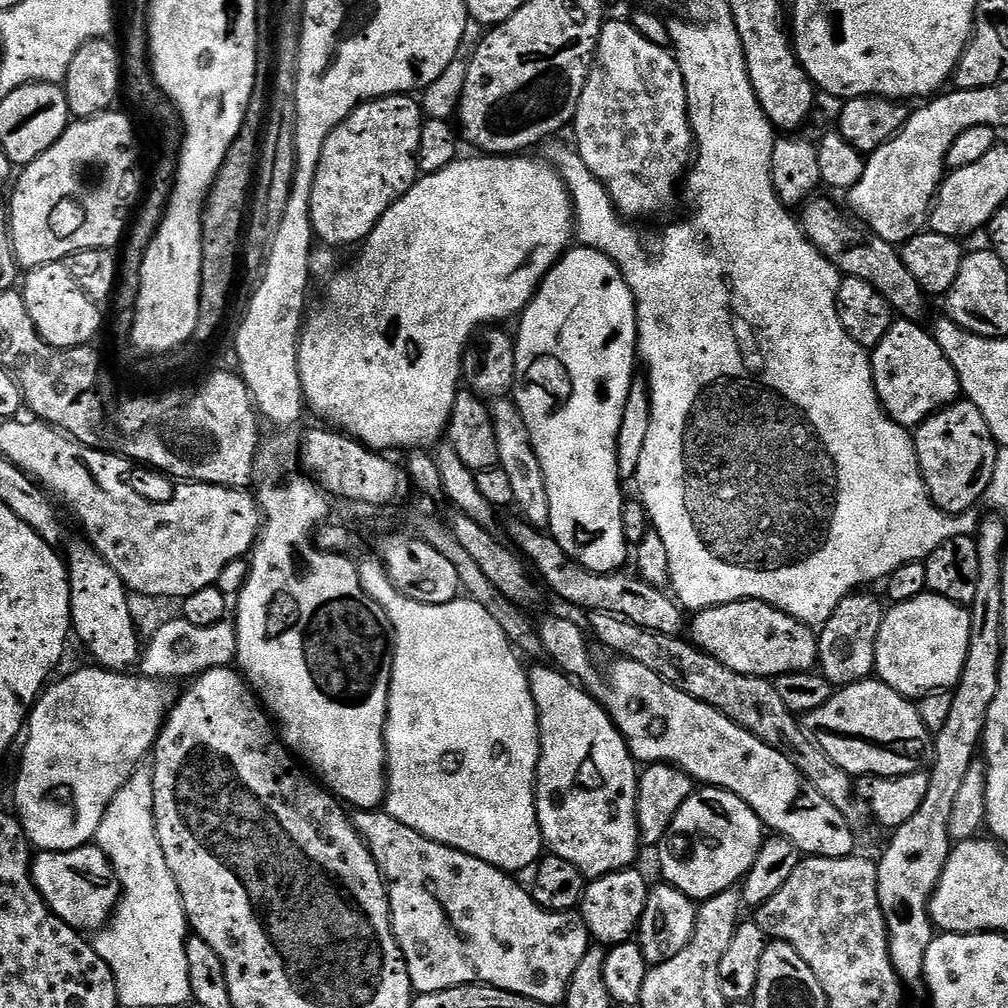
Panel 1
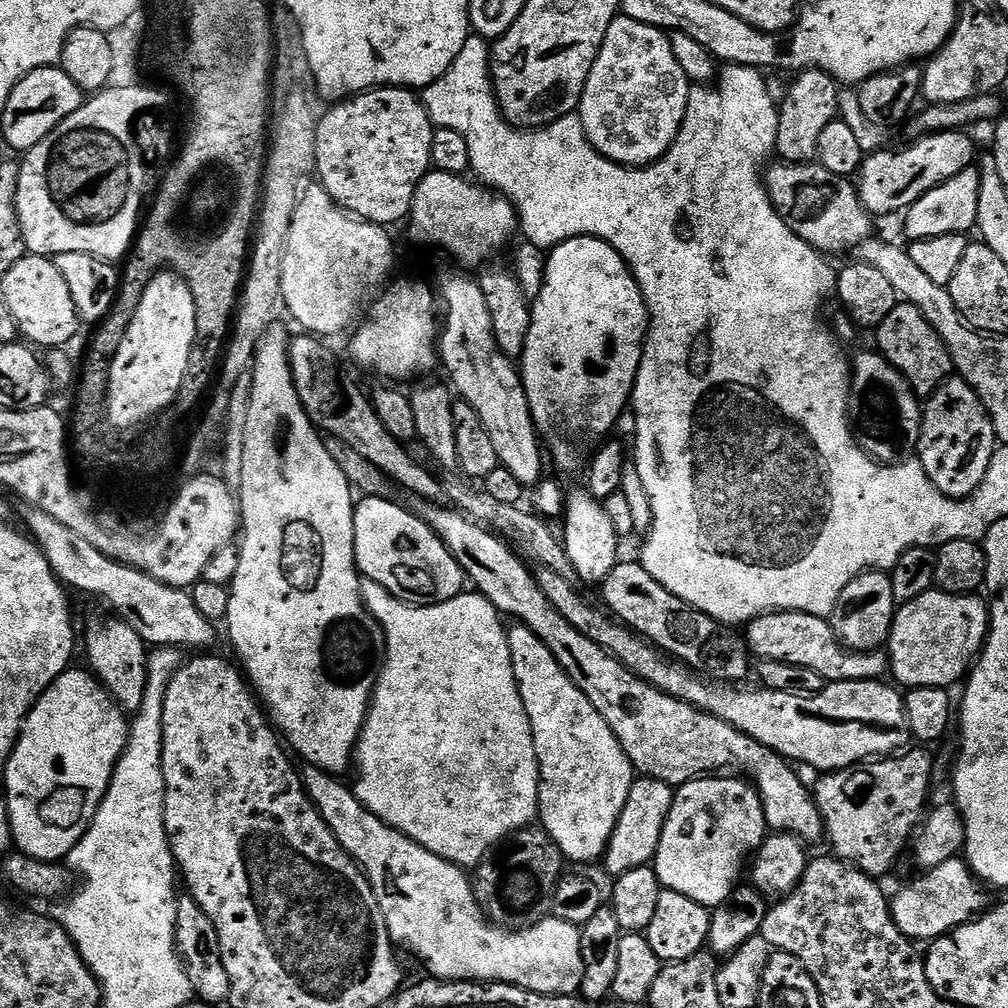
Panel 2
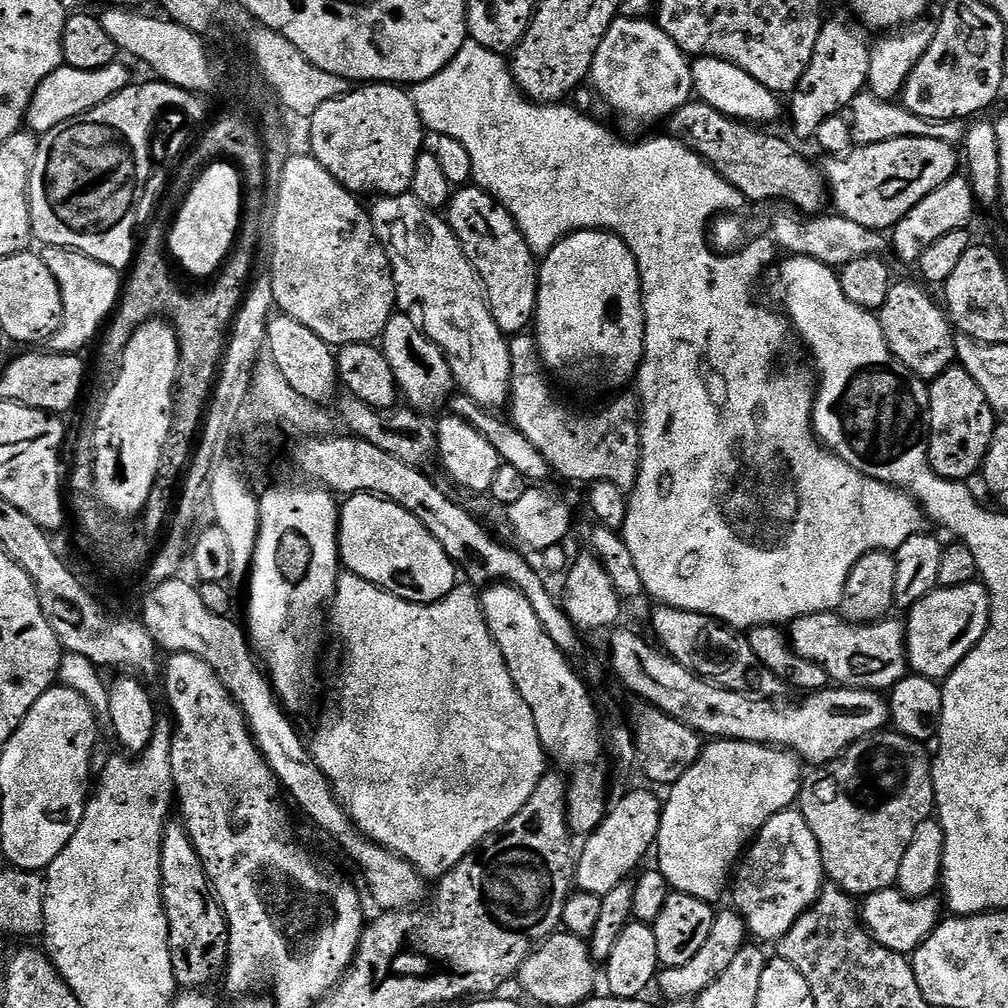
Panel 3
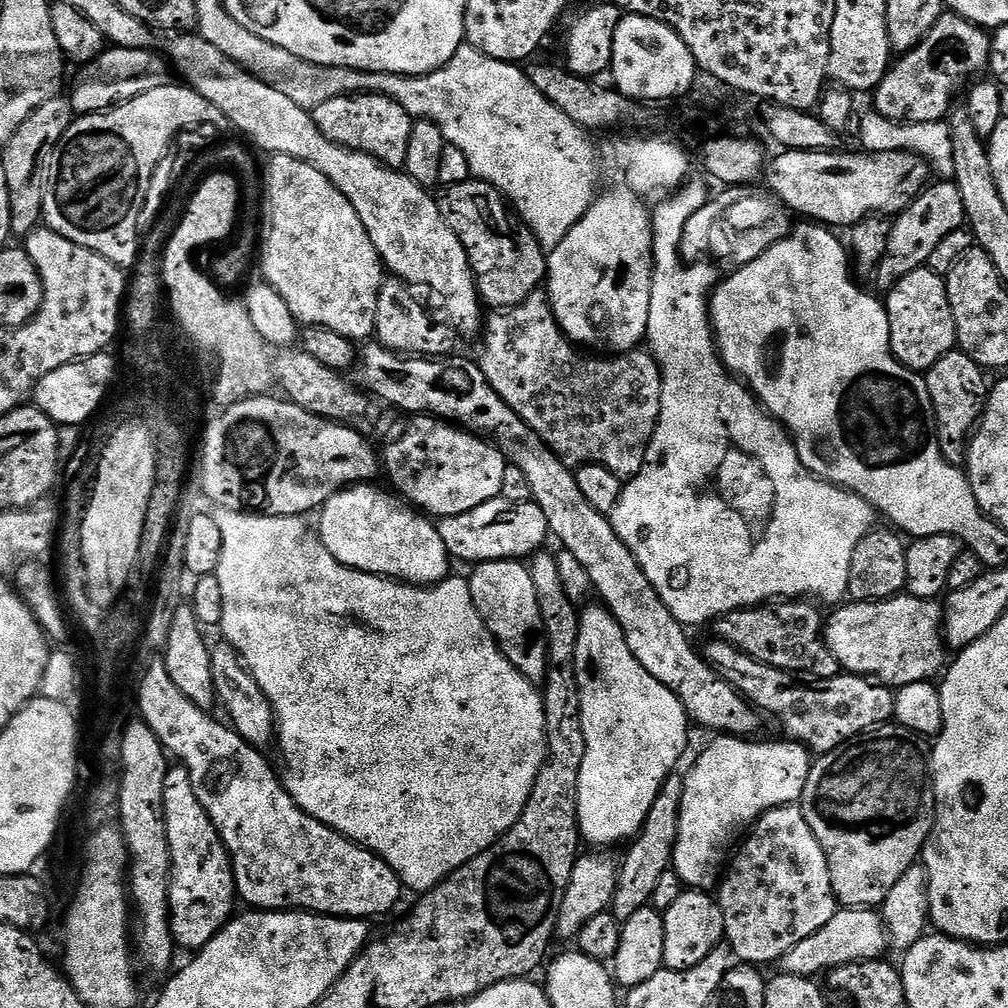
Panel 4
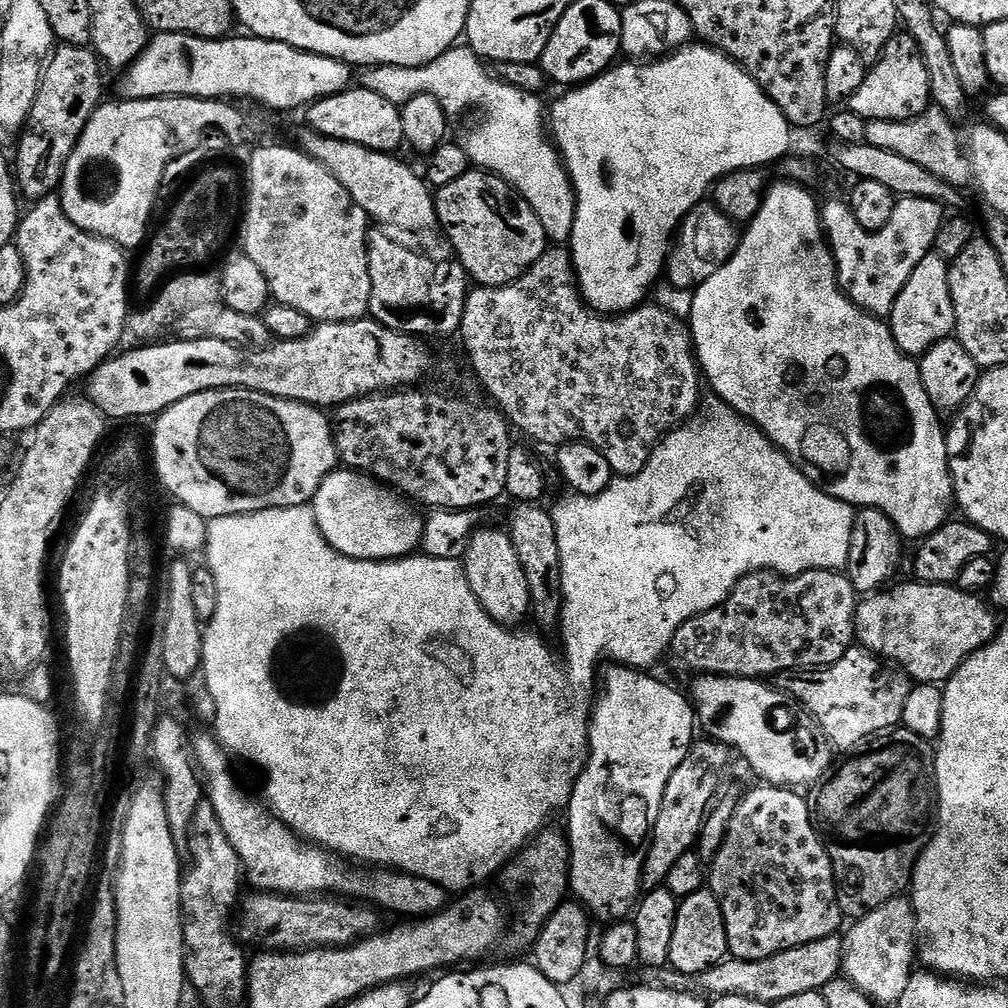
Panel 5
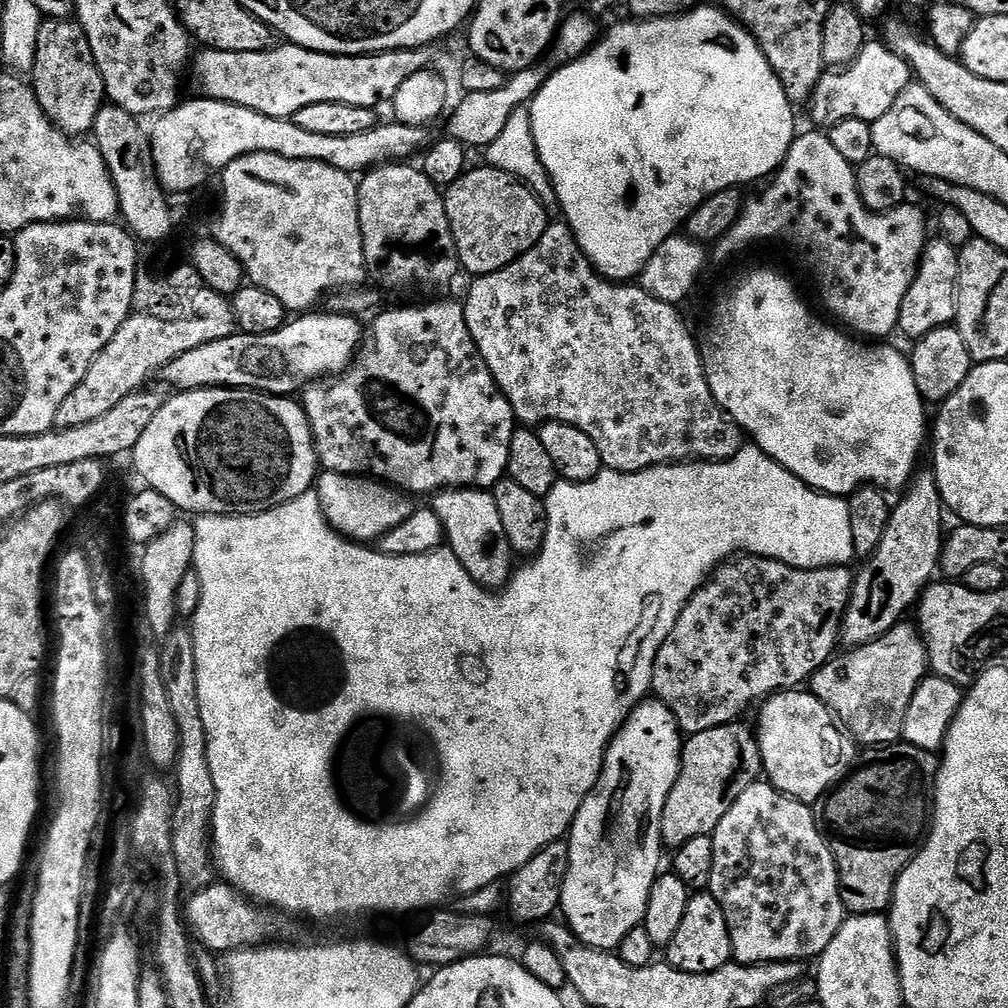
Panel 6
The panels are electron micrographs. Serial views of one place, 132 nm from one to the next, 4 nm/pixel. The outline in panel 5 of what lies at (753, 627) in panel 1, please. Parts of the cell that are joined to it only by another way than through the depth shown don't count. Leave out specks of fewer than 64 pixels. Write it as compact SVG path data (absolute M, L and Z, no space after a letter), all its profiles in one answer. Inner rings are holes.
M897 583L857 603L855 643L873 656L891 662L916 684L940 686L949 680L974 653L986 647L994 639L998 631L998 619L996 620L995 616L997 613L987 599L970 592L963 592L961 588L951 584L911 583Z

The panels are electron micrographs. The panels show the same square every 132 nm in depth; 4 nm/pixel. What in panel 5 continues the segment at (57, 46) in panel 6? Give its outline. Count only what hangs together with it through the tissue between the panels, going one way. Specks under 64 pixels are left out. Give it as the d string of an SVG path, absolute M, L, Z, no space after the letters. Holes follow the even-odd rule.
M60 44L53 51L48 63L44 65L44 77L40 79L40 89L34 98L34 106L28 115L28 123L25 124L14 148L16 151L14 179L23 199L25 196L28 202L44 200L59 189L64 167L82 134L82 130L86 130L90 118L105 99L104 76L100 73L100 68L102 69L102 61L91 47L83 48L73 44Z

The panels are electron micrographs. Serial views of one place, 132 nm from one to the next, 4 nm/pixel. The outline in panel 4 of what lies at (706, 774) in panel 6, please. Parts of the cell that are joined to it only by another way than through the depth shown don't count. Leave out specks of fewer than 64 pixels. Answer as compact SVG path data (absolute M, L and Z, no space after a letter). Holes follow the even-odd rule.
M673 774L660 787L658 798L654 798L654 806L650 806L650 814L646 814L646 822L640 827L640 833L627 845L628 853L618 864L616 873L616 893L610 909L617 920L623 922L630 919L636 911L649 907L652 895L662 879L673 867L672 855L678 838L680 803L682 802L684 781Z

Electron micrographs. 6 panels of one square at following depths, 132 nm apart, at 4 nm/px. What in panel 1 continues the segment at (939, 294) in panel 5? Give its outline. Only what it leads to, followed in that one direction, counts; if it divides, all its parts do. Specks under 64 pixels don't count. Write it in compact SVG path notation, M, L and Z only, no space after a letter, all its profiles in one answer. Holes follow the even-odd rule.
M897 319L886 334L886 338L882 338L882 342L878 342L878 346L871 349L870 352L872 381L876 387L880 405L884 407L885 414L895 424L900 424L909 430L919 428L923 420L930 419L935 412L940 412L949 404L956 403L962 396L960 379L954 366L950 366L950 358L946 358L946 354L942 354L942 346L938 346L931 331L927 327L923 328L924 326L923 323L915 320Z

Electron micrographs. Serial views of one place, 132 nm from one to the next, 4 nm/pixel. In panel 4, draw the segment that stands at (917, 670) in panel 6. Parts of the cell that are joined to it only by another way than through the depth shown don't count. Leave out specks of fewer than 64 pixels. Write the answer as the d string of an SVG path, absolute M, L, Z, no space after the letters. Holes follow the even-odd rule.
M712 638L705 648L702 648L702 655L708 661L711 668L723 678L735 692L740 693L753 708L761 713L769 712L772 716L780 719L784 727L783 734L799 744L802 744L812 754L823 754L832 752L838 746L842 746L848 740L856 736L865 735L881 726L887 725L896 714L896 693L888 685L879 683L866 676L853 676L841 674L834 678L817 680L805 678L800 674L793 674L786 670L778 670L774 666L759 664L754 658L750 658L742 650L738 650L730 642L719 638Z

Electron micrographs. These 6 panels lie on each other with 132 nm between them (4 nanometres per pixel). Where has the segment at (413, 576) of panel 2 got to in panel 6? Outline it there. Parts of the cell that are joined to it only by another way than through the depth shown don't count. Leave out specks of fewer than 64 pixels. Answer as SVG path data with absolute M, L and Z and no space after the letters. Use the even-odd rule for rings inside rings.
M321 471L314 490L328 525L345 540L359 542L364 546L379 542L396 526L402 526L402 522L406 522L406 518L410 518L414 511L414 504L408 501L411 499L405 493L375 478Z

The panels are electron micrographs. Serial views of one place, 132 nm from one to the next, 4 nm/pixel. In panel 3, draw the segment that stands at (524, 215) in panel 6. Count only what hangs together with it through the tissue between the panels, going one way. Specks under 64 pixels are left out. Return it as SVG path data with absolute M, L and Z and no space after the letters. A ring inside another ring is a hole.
M460 186L451 193L446 205L446 219L452 227L452 233L460 240L466 258L475 266L480 281L484 283L484 295L488 297L490 314L498 322L498 326L509 337L527 333L536 319L536 299L540 289L538 260L524 235L518 230L514 218L489 192L483 192L475 186Z

